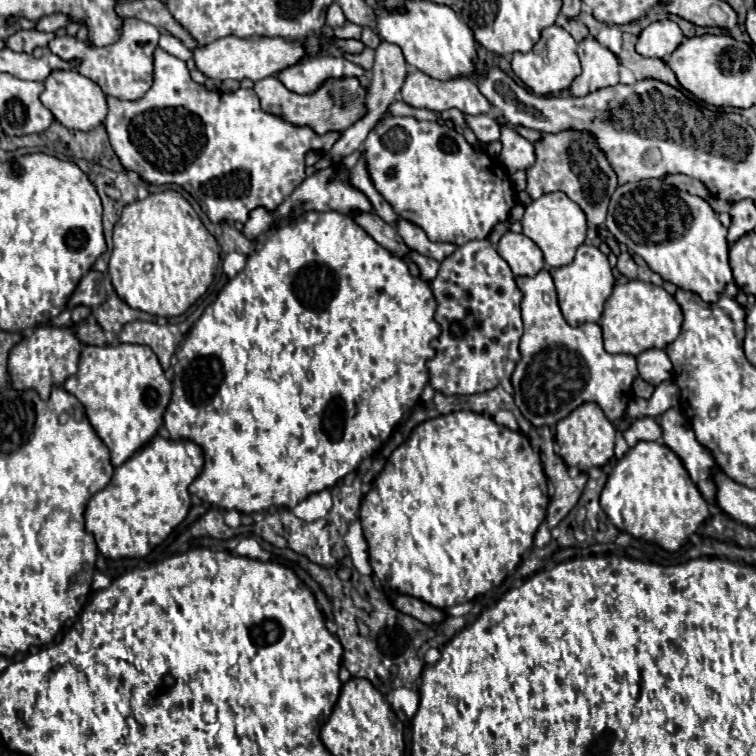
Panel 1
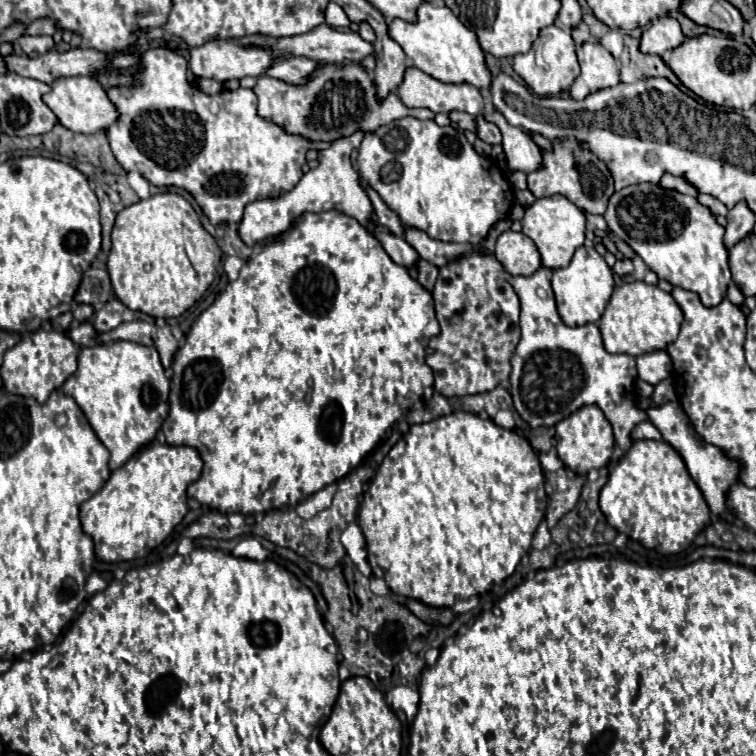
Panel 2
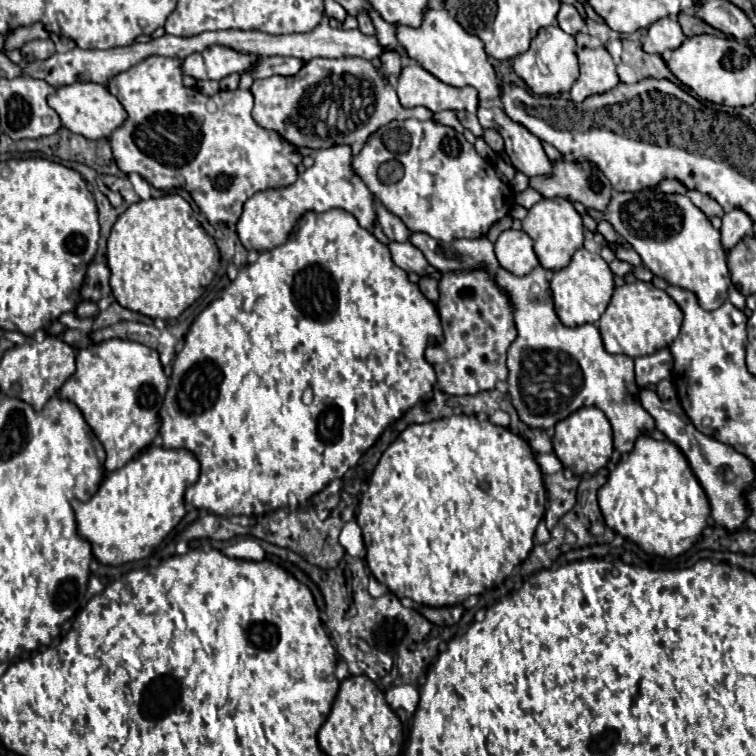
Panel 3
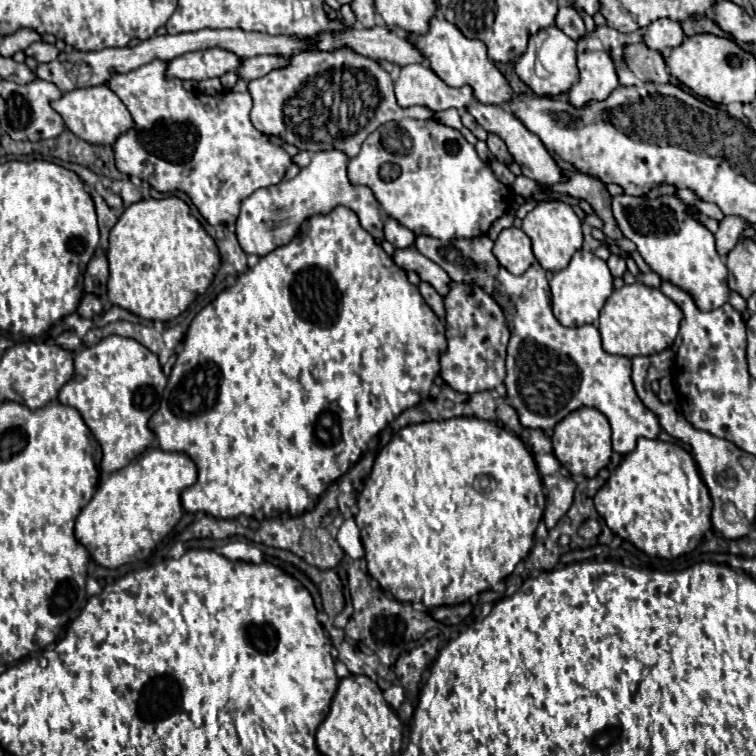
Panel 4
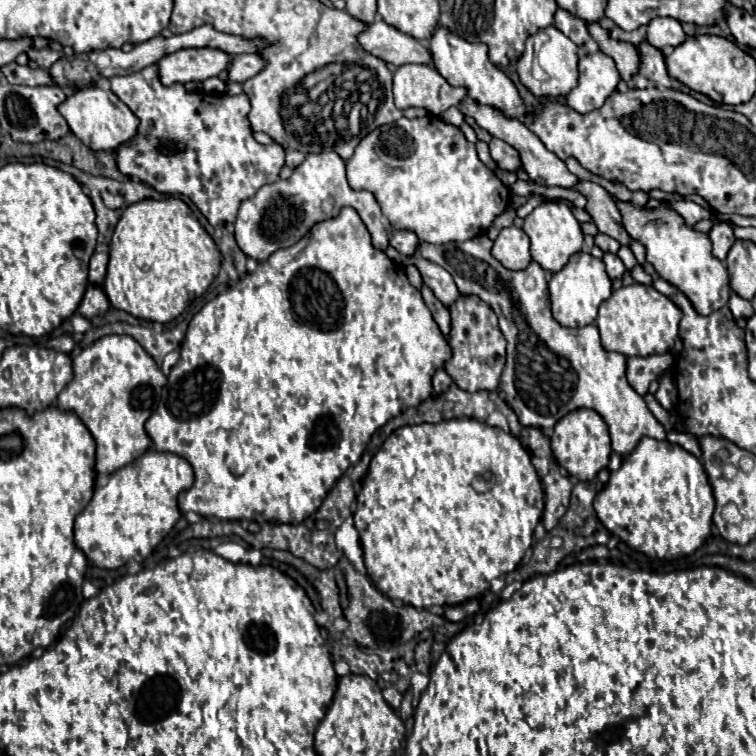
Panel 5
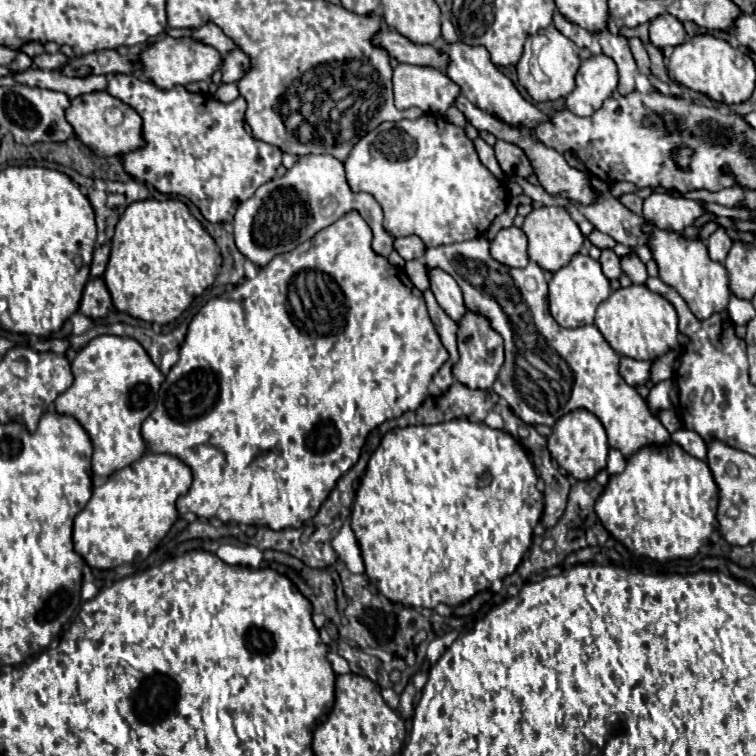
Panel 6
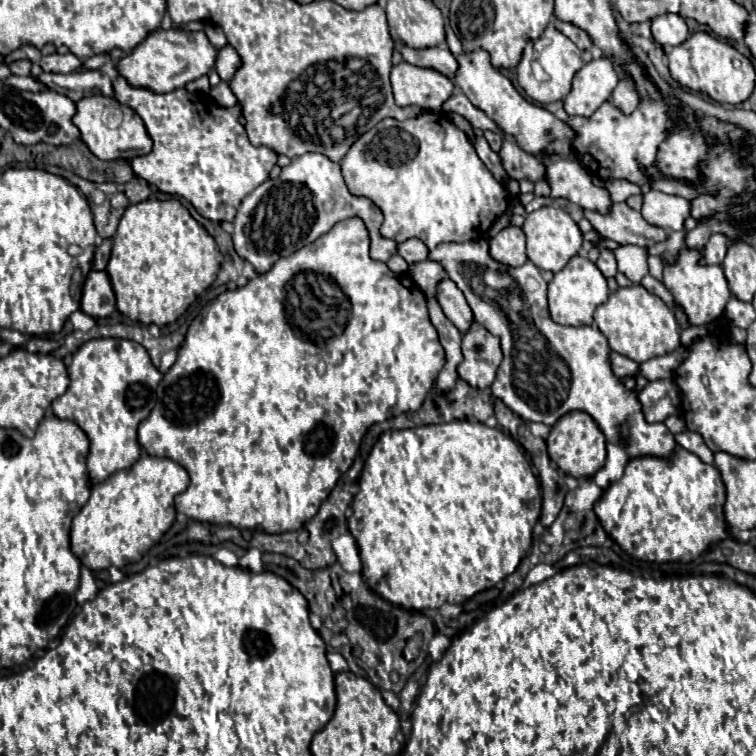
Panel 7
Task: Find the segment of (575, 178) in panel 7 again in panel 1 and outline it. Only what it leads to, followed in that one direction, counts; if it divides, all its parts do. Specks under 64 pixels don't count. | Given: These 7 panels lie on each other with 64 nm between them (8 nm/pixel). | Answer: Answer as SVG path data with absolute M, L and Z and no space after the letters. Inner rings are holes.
M502 124L502 152L500 162L506 168L508 174L514 174L516 170L528 170L536 162L534 146L526 138L522 138L510 124Z

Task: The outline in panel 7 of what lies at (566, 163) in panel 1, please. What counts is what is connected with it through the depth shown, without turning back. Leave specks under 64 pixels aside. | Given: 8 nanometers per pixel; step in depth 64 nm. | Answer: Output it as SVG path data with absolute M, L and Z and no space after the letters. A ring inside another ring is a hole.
M626 202L614 204L610 214L598 214L584 210L584 216L590 220L594 230L606 238L612 238L618 244L636 244L636 246L654 246L666 238L666 230L648 224L640 212L632 210Z

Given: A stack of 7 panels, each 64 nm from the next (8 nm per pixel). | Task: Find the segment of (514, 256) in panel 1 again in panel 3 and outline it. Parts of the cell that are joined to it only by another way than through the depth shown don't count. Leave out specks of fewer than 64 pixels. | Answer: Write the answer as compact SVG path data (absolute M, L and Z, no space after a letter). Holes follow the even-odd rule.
M504 230L494 244L494 254L500 266L514 276L526 276L534 266L538 266L532 238L522 230Z

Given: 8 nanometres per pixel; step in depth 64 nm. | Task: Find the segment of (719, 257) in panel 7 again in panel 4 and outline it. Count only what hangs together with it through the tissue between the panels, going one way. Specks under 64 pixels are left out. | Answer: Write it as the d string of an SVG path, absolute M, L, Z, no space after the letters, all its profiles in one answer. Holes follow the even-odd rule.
M726 216L726 218L720 222L714 238L716 238L716 252L720 254L722 260L724 260L726 254L736 246L736 242L738 242L740 236L742 236L742 230L748 228L748 226L750 226L750 224L744 222L744 220L740 220L738 216Z

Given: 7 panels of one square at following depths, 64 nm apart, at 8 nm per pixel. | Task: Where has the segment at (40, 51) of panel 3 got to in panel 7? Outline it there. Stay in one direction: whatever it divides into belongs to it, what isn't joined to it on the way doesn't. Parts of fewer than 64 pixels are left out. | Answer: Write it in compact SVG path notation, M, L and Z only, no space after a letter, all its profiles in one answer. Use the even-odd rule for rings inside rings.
M50 54L42 56L38 62L44 72L58 72L58 74L70 74L82 70L82 60L76 58L74 54Z

